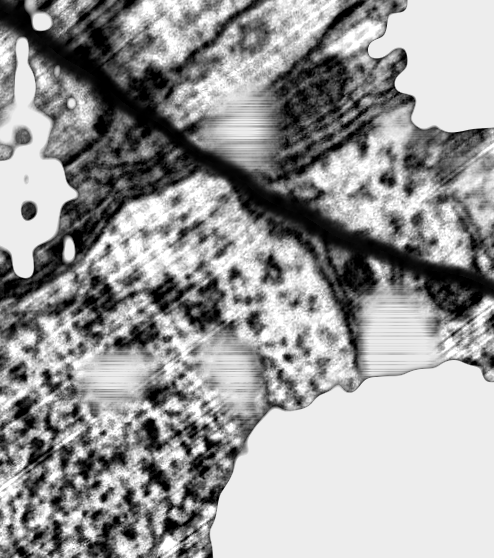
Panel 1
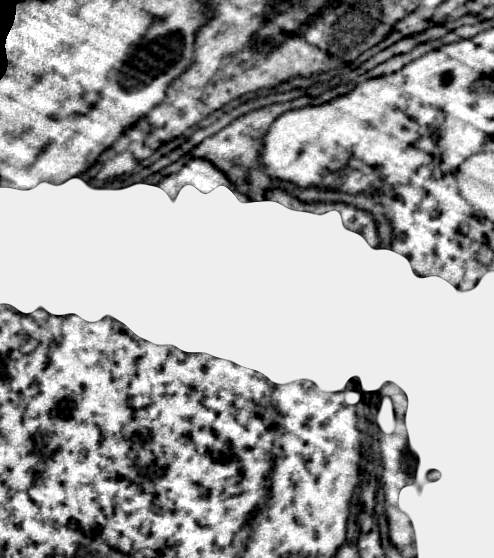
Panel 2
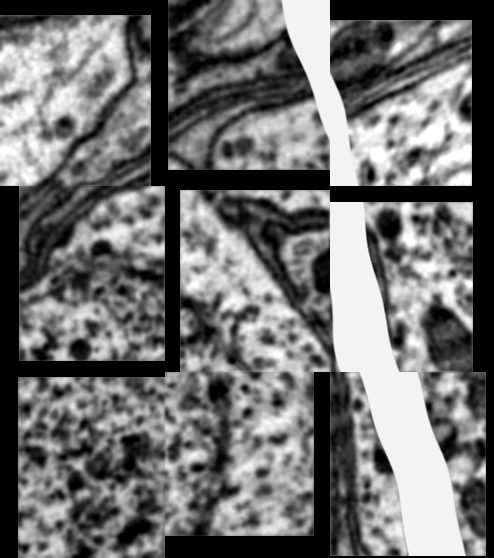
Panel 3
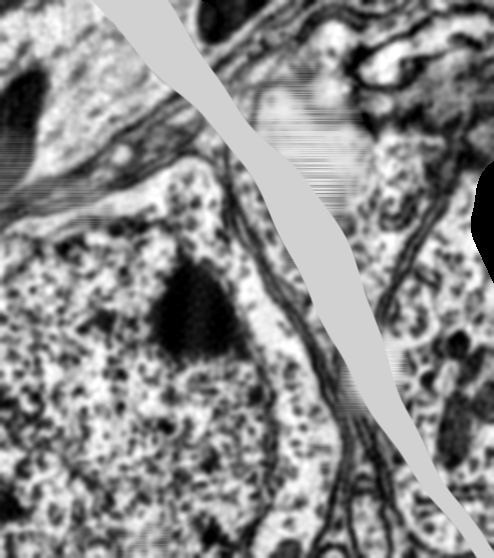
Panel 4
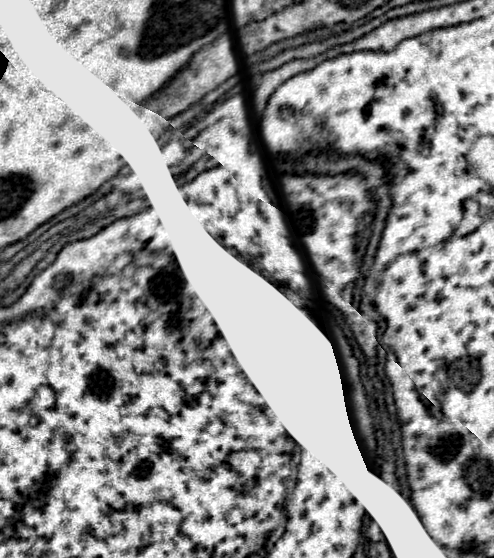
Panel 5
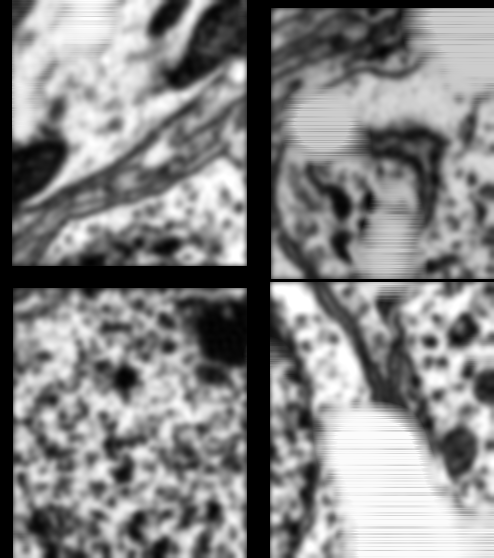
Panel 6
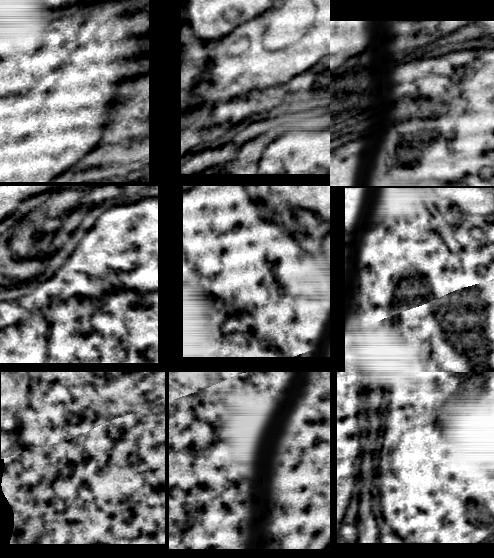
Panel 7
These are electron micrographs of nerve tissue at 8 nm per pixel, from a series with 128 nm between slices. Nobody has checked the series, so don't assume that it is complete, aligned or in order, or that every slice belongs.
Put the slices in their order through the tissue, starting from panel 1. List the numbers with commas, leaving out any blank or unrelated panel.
1, 7, 3, 2, 5, 6, 4

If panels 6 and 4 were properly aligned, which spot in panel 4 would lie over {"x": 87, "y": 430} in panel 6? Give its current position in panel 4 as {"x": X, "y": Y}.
{"x": 56, "y": 408}

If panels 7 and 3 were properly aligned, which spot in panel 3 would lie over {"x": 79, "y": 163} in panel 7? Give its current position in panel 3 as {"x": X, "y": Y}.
{"x": 45, "y": 181}

